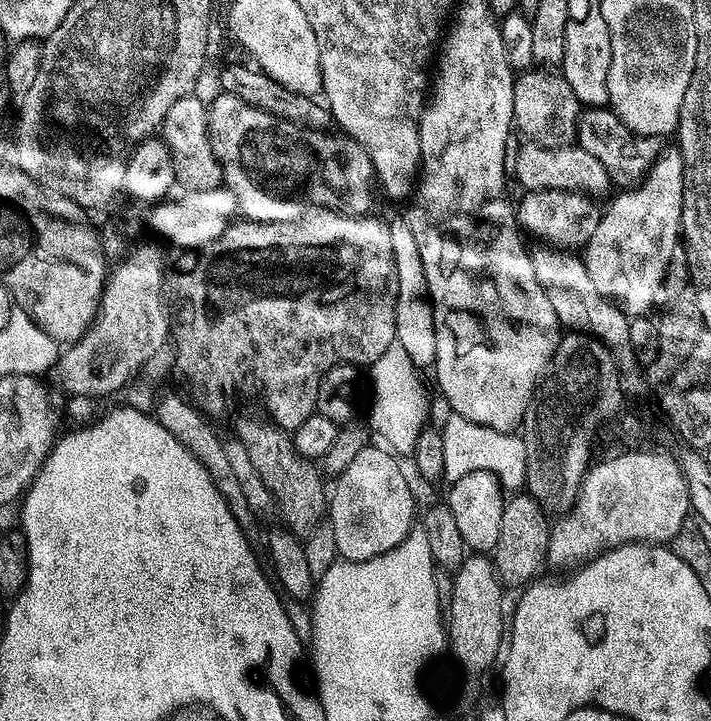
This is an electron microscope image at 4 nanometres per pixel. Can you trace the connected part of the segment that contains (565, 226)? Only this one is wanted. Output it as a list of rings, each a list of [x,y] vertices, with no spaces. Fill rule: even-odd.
[[[566,190],[525,191],[520,204],[515,205],[516,219],[529,237],[537,236],[537,241],[553,248],[580,250],[590,242],[594,230],[598,230],[601,209],[595,208],[593,197],[583,192],[567,192]]]

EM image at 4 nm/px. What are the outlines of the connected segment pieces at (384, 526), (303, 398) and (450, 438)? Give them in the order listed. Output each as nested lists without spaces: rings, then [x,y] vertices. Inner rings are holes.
[[[379,447],[364,448],[335,477],[336,485],[330,488],[326,520],[334,530],[336,551],[345,560],[369,560],[394,550],[412,531],[412,519],[418,516],[412,488],[400,469],[401,461],[387,447]]]
[[[335,210],[317,211],[317,216],[309,220],[279,220],[273,224],[257,224],[255,220],[245,219],[244,224],[233,222],[225,232],[199,253],[196,265],[188,276],[188,293],[180,304],[180,316],[174,320],[174,345],[176,348],[176,365],[186,379],[192,383],[194,391],[200,395],[199,407],[205,413],[220,416],[228,408],[228,403],[235,396],[253,396],[260,400],[265,408],[267,419],[284,432],[296,431],[306,418],[316,412],[316,395],[324,375],[339,364],[370,366],[386,354],[390,345],[397,343],[395,330],[396,274],[393,247],[390,244],[389,225],[383,220],[375,220],[375,215],[345,216]]]
[[[456,413],[452,414],[446,426],[440,431],[444,453],[443,477],[449,483],[453,484],[472,472],[488,471],[499,479],[500,485],[507,491],[516,492],[525,487],[528,475],[528,451],[522,436],[490,430],[489,427],[479,426]]]

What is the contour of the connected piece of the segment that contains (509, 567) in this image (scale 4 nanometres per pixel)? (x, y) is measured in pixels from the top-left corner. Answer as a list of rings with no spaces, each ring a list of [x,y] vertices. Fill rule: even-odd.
[[[516,494],[511,498],[513,500],[509,499],[502,510],[501,525],[494,549],[494,563],[501,585],[524,586],[541,575],[540,567],[545,567],[548,559],[550,516],[532,496]]]

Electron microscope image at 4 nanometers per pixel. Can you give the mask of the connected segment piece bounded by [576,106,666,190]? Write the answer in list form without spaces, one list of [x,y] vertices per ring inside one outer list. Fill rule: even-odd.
[[[607,106],[603,108],[585,107],[581,111],[576,126],[576,139],[577,147],[582,148],[586,154],[591,154],[593,158],[598,158],[598,162],[606,166],[609,181],[620,190],[627,190],[639,184],[666,147],[661,137],[640,136],[637,132],[631,132],[620,121],[618,114]]]

